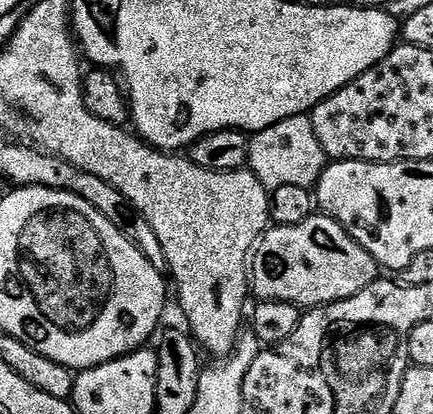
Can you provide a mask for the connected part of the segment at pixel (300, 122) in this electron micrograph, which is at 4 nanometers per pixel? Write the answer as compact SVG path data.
M310 115L285 118L254 133L250 141L247 168L257 178L257 182L267 188L268 193L281 190L281 186L305 186L314 189L329 163L321 142L317 142Z

